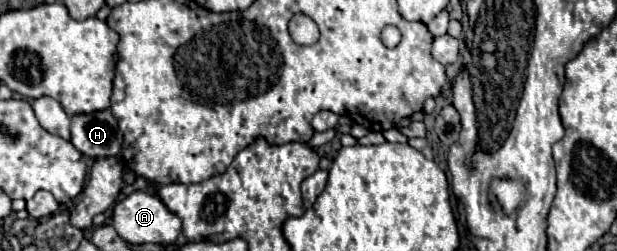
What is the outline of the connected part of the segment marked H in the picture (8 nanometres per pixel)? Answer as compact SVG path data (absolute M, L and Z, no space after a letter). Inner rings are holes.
M110 110L72 116L70 142L86 156L120 156L122 132Z

